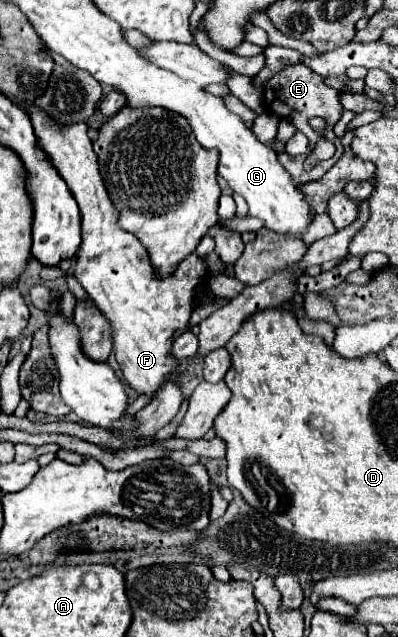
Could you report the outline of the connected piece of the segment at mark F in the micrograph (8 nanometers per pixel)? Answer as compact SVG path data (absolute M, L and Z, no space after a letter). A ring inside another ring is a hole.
M31 107L29 117L37 137L39 149L47 153L53 167L67 183L81 211L81 249L75 263L75 279L85 287L95 307L105 313L111 335L113 351L121 365L127 383L137 393L153 395L165 381L169 371L175 371L177 359L169 355L173 333L187 329L193 311L195 293L205 285L207 265L197 255L189 255L169 279L155 279L147 249L141 241L119 227L119 213L109 201L103 177L99 173L97 155L91 149L85 123L61 125L55 123L43 109Z

